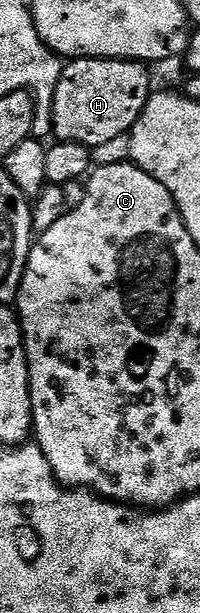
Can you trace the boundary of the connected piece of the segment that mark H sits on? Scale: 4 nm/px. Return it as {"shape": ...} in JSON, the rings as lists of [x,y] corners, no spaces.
{"shape":[[[75,59],[66,62],[61,68],[59,85],[55,87],[51,108],[56,138],[62,143],[78,143],[92,149],[115,138],[128,136],[151,94],[149,71],[146,64],[138,63],[135,59]]]}

